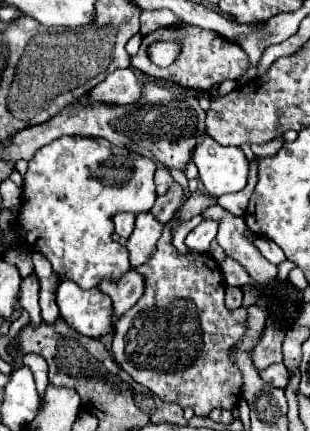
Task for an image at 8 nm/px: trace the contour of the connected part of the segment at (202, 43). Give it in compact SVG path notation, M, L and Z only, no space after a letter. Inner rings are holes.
M186 25L184 27L184 39L180 41L180 45L182 45L180 57L170 67L166 67L166 69L156 67L148 59L148 47L152 43L156 43L156 41L168 41L168 39L176 39L176 31L154 31L154 33L144 35L140 45L140 51L132 57L132 67L134 69L140 69L148 77L164 79L164 81L176 83L180 87L186 87L186 89L190 87L190 89L198 89L198 91L210 91L216 83L222 83L226 79L238 81L240 75L248 67L248 57L246 57L246 53L238 45L228 43L228 39L224 39L222 35L218 35L214 31L206 31L206 29L192 27L192 25Z

